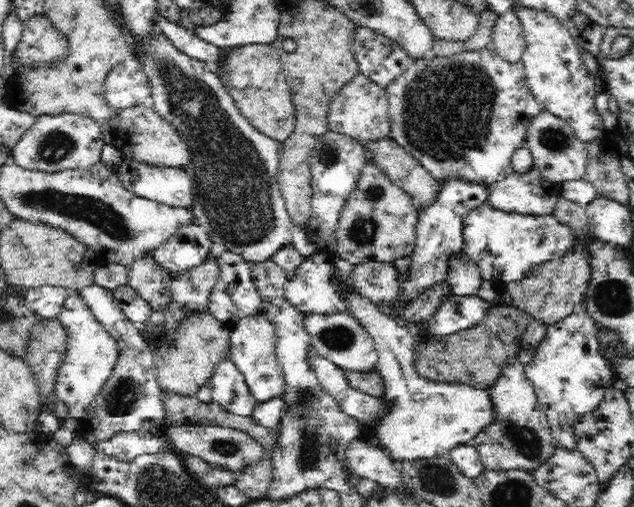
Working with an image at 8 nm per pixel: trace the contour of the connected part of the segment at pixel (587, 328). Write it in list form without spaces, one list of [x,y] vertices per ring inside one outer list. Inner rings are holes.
[[[581,303],[573,314],[550,324],[545,338],[540,342],[539,354],[526,363],[527,375],[537,388],[538,402],[546,413],[549,427],[555,444],[565,448],[576,449],[576,438],[573,433],[574,423],[583,412],[594,410],[602,400],[606,387],[612,387],[616,379],[603,357],[600,344],[596,339],[595,325],[597,321],[589,314],[586,303]]]

